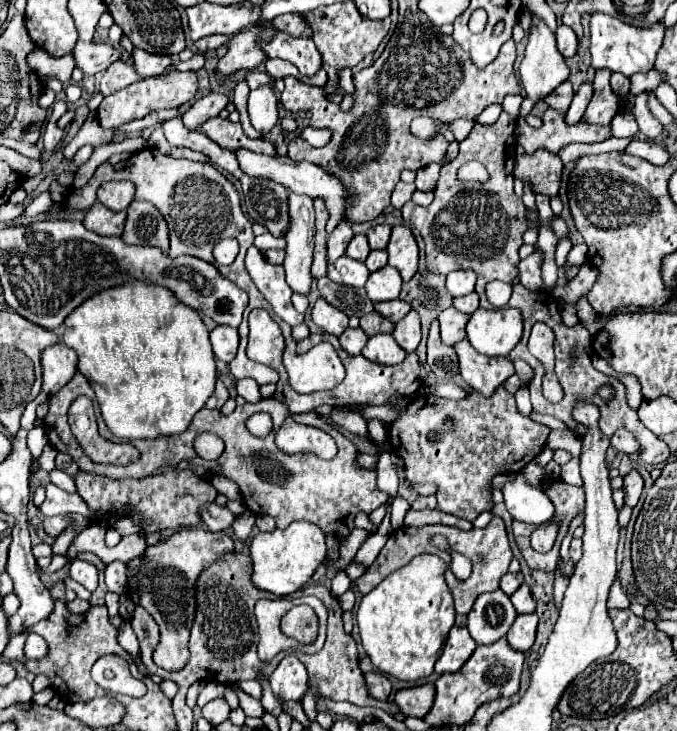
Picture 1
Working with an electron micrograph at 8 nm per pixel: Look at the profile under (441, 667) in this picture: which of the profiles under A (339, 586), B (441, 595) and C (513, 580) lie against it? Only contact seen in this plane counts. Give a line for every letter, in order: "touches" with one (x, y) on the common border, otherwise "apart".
A: apart
B: touches (443, 647)
C: apart

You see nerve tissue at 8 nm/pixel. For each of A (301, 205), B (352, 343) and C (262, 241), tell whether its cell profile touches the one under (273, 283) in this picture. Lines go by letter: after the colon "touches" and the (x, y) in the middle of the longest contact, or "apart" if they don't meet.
A: touches (286, 280)
B: apart
C: touches (258, 249)

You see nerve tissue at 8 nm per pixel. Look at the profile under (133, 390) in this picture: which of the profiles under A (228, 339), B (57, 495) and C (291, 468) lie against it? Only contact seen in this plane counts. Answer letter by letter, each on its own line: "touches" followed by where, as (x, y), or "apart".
A: touches (211, 346)
B: apart
C: touches (169, 435)

